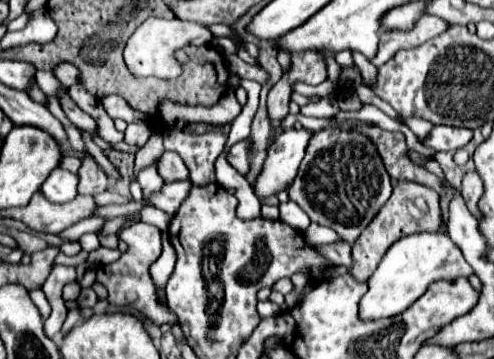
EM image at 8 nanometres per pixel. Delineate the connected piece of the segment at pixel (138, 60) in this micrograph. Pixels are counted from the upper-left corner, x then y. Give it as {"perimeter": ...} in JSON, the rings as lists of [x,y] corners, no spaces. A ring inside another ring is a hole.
{"perimeter":[[[149,17],[144,21],[129,38],[123,57],[125,63],[129,65],[133,75],[151,75],[151,77],[177,77],[181,73],[181,67],[177,65],[173,53],[185,45],[207,45],[211,43],[213,35],[209,29],[205,29],[199,23],[185,23],[181,19],[159,19],[159,17]]]}

